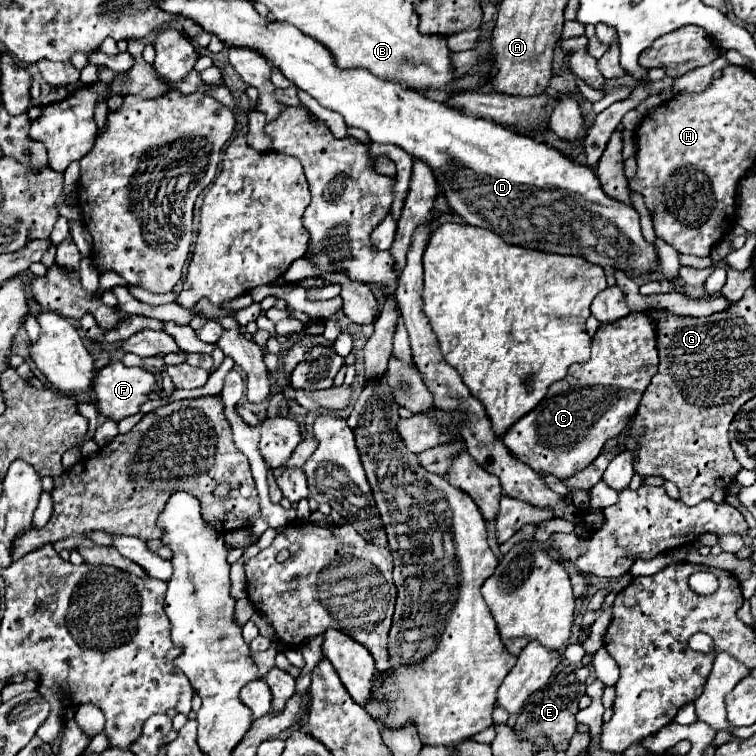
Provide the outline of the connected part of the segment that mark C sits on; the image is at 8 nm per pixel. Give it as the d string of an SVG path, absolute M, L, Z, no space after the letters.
M630 312L622 320L600 324L592 336L592 356L584 364L572 364L568 374L548 388L546 398L526 416L522 416L514 428L506 430L502 442L516 458L528 464L534 472L548 472L556 478L568 478L582 472L602 450L606 440L616 438L628 420L638 410L640 398L648 388L652 376L658 372L658 348L656 348L656 322L650 314Z

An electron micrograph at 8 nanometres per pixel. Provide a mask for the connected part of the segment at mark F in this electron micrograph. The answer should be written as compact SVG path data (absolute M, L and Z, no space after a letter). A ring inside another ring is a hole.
M110 362L102 370L98 370L94 380L94 400L98 402L98 410L102 416L110 416L114 422L132 416L140 410L142 404L150 400L150 394L156 390L158 378L154 372L144 368L128 368L122 362Z

